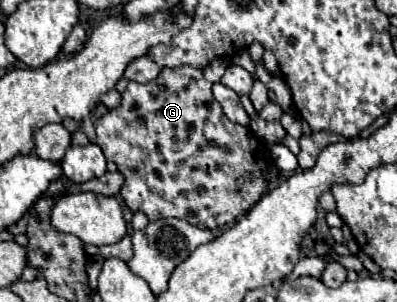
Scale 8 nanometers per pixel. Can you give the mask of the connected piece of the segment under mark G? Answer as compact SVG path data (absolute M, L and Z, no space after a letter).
M181 66L181 70L163 70L159 74L157 80L147 82L147 84L137 84L137 82L129 82L127 90L123 92L123 102L119 108L109 110L107 116L103 116L97 122L97 144L101 146L103 154L107 160L117 164L117 170L125 176L125 184L121 188L121 198L123 202L131 208L131 212L143 212L151 222L159 220L159 218L183 218L189 224L197 226L197 228L223 228L225 224L231 224L237 220L237 216L245 214L265 192L267 192L267 180L265 180L265 170L269 168L269 158L267 158L267 146L265 146L265 166L259 166L259 140L257 136L247 130L241 124L229 122L229 118L225 118L225 114L221 114L221 106L217 106L217 100L213 98L211 92L211 82L207 82L201 74L201 70L193 68L193 66Z

